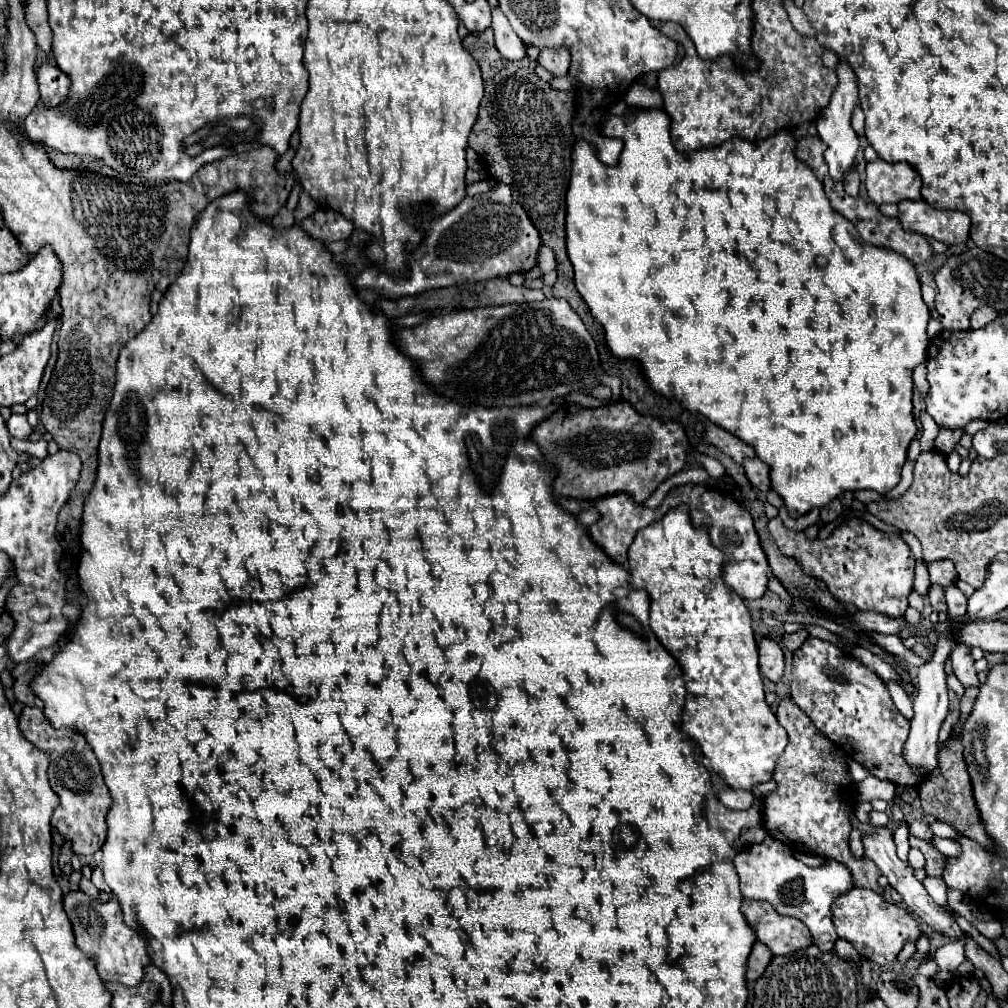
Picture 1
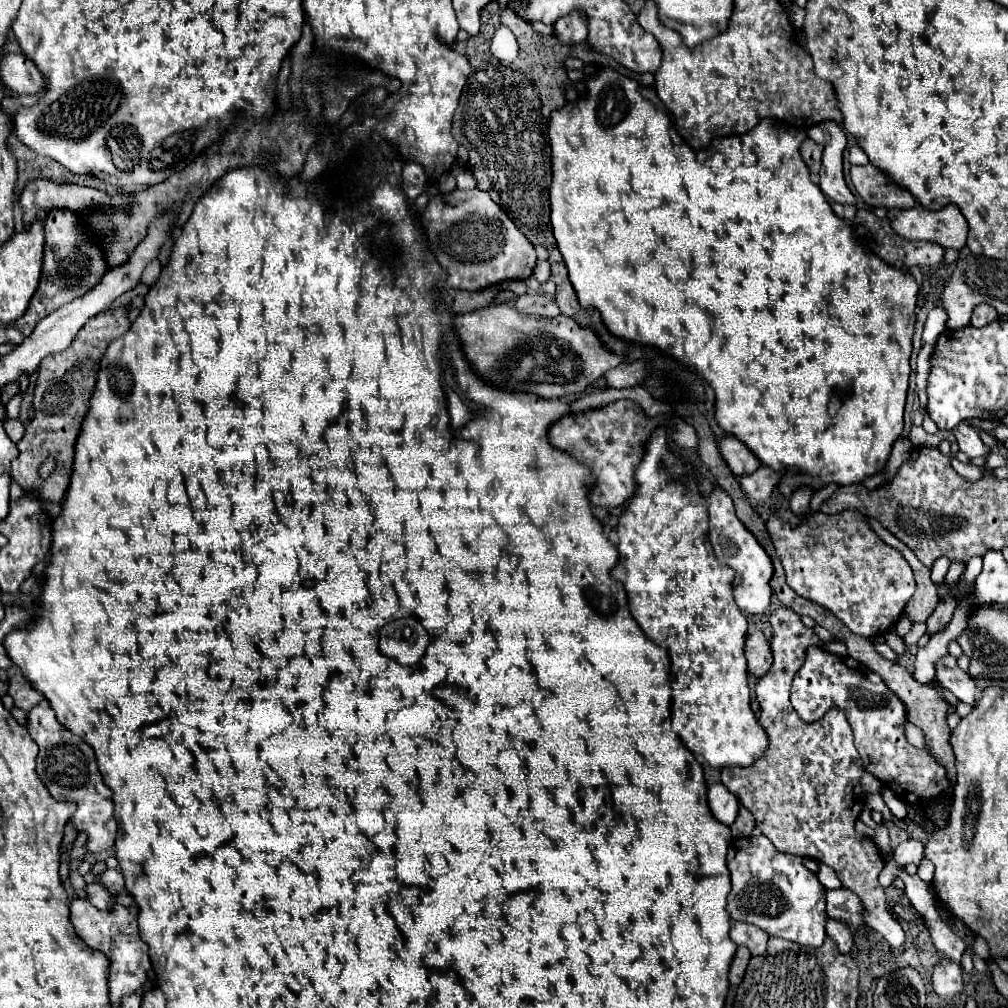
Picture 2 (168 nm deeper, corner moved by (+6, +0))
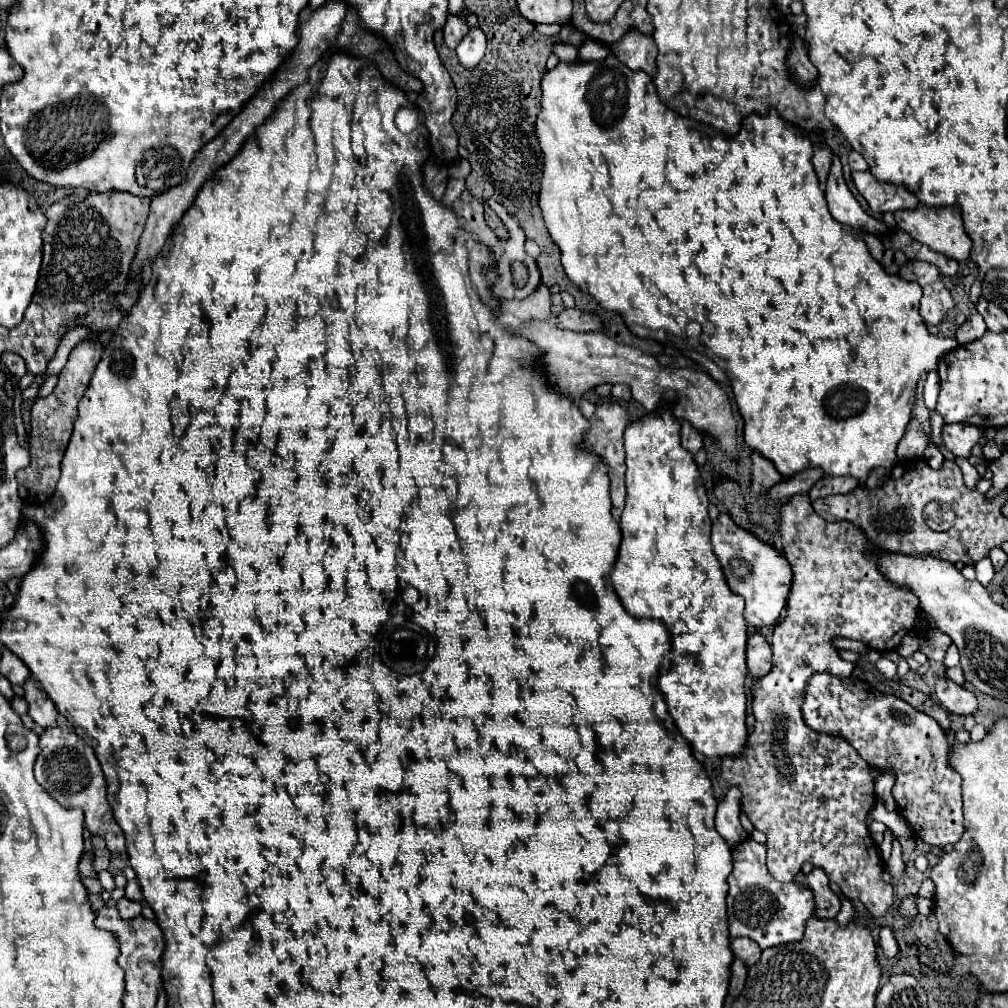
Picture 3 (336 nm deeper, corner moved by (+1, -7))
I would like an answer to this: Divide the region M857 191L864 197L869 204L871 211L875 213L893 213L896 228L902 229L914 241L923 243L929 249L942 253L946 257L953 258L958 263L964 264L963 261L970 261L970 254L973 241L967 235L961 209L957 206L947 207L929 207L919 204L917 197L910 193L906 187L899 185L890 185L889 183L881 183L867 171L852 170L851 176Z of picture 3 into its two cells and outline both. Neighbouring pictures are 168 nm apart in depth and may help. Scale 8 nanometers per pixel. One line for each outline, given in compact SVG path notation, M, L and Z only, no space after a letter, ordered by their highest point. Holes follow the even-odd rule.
M852 170L851 176L857 191L875 213L895 213L901 210L917 209L919 200L906 187L881 183L867 171Z
M922 204L917 209L901 210L894 213L896 228L902 229L914 241L923 243L929 249L942 253L946 257L953 258L958 263L964 264L963 261L970 261L970 254L973 241L967 235L961 209L957 206L947 207L929 207Z

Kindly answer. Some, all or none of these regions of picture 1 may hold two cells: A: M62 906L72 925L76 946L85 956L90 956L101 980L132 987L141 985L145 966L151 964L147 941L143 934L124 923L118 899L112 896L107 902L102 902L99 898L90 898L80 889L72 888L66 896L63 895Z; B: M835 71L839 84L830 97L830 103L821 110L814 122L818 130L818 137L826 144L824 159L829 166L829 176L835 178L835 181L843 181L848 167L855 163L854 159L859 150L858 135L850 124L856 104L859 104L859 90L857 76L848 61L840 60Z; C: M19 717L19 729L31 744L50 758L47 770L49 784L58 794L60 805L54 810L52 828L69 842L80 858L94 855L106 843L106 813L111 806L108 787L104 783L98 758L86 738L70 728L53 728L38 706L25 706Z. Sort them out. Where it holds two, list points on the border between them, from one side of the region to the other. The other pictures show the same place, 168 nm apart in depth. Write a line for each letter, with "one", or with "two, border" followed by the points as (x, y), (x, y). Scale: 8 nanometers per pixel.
A: one
B: one
C: one

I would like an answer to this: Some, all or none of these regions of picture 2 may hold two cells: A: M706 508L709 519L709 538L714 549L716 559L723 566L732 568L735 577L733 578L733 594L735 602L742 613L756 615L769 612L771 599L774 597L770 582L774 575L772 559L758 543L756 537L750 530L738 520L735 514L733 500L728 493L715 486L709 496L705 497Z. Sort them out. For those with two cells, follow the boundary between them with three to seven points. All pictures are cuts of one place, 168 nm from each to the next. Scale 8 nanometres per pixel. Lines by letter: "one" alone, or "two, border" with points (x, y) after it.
A: one

